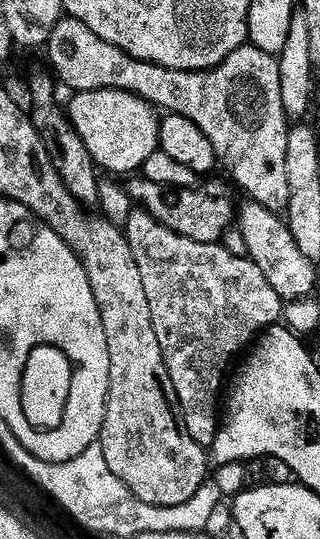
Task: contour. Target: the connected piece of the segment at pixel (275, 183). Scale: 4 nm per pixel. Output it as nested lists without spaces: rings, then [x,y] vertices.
[[[67,16],[60,19],[48,41],[46,47],[48,58],[52,61],[55,77],[61,82],[64,81],[69,86],[69,91],[79,92],[81,90],[125,90],[134,96],[138,96],[142,100],[146,100],[151,106],[155,106],[157,111],[167,112],[168,114],[177,114],[184,116],[186,120],[190,120],[194,124],[198,124],[198,128],[202,128],[202,132],[206,136],[206,140],[210,140],[210,144],[214,144],[214,152],[221,167],[228,169],[228,174],[248,193],[247,197],[253,202],[262,204],[268,210],[277,212],[287,211],[288,201],[290,200],[290,184],[286,184],[286,144],[288,143],[288,131],[290,129],[290,119],[288,113],[284,110],[282,104],[282,80],[280,79],[280,64],[273,55],[262,52],[259,48],[251,44],[240,46],[234,52],[230,52],[230,56],[226,56],[226,60],[222,60],[220,66],[215,66],[212,70],[175,70],[174,68],[162,68],[158,64],[150,64],[138,60],[134,56],[130,56],[126,52],[122,52],[122,48],[114,48],[114,44],[110,44],[106,40],[102,40],[102,36],[94,36],[94,32],[90,32],[90,28],[86,28],[86,24],[82,24],[78,20]]]

